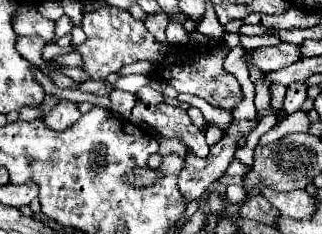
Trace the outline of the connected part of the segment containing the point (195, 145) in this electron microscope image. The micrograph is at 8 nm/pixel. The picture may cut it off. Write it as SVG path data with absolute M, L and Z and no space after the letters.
M139 101L133 111L129 121L145 121L147 125L155 127L163 137L175 137L181 143L185 143L197 157L207 157L209 155L209 145L205 141L205 133L191 123L187 117L185 109L173 107L173 105L149 105Z

